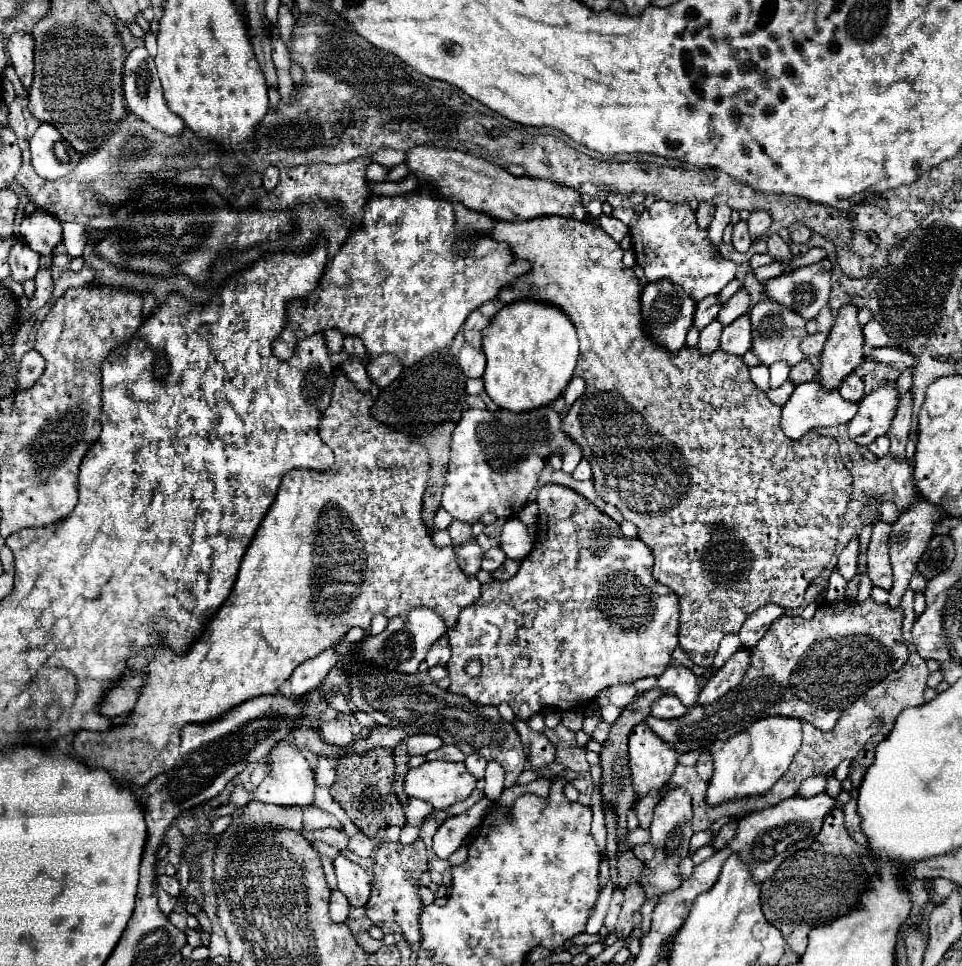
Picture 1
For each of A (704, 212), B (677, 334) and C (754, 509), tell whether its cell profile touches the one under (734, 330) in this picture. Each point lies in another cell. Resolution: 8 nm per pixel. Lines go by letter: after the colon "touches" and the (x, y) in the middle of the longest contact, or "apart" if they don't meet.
A: apart
B: apart
C: touches (730, 353)

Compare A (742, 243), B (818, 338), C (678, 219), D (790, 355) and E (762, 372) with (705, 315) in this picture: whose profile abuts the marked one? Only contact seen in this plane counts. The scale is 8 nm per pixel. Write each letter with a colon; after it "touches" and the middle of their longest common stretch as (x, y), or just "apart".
A: apart
B: apart
C: touches (705, 297)
D: apart
E: apart

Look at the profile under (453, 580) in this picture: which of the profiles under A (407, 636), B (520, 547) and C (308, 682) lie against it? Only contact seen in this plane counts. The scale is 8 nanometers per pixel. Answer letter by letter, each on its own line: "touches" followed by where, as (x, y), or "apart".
A: touches (426, 607)
B: apart
C: touches (309, 659)

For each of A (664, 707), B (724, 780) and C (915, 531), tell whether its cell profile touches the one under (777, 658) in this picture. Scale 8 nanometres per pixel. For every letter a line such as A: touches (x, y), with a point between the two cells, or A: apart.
A: touches (669, 719)
B: touches (755, 721)
C: touches (891, 607)

